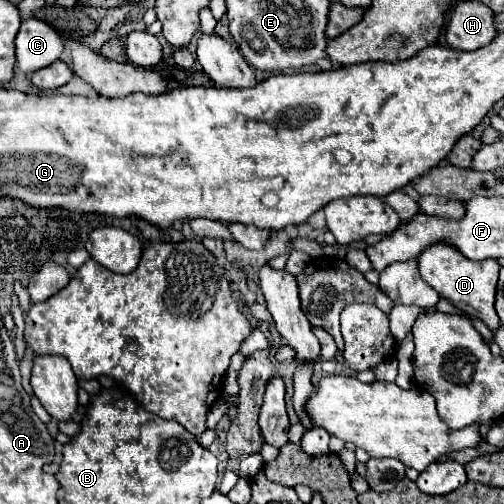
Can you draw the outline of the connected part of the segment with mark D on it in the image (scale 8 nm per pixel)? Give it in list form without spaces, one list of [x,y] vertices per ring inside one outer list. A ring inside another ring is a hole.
[[[433,244],[417,258],[419,274],[421,278],[435,288],[443,298],[447,298],[455,308],[481,318],[489,330],[499,330],[499,318],[495,312],[495,286],[497,286],[497,274],[499,274],[499,264],[497,260],[465,260],[465,256],[447,244]]]

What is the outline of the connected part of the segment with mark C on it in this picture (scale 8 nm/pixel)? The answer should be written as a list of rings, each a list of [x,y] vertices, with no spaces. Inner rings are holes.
[[[25,18],[15,38],[17,68],[23,74],[33,74],[41,66],[49,66],[61,58],[63,44],[57,30],[37,18]]]

